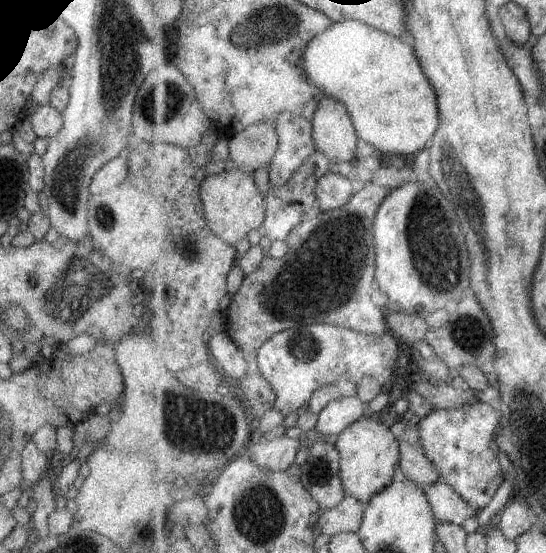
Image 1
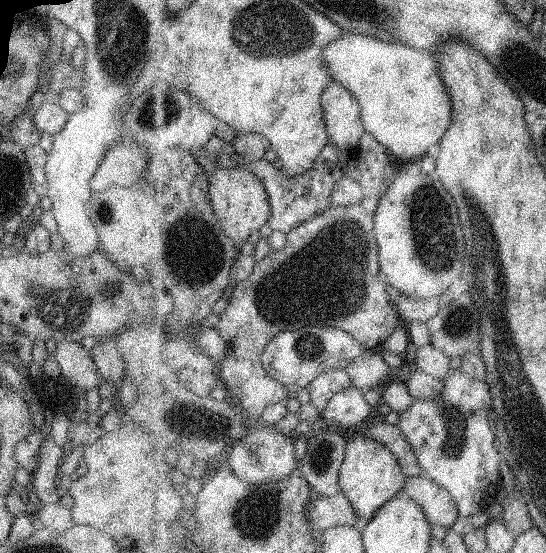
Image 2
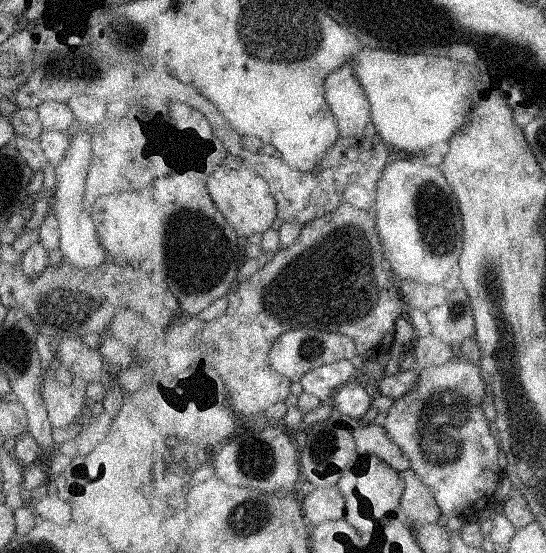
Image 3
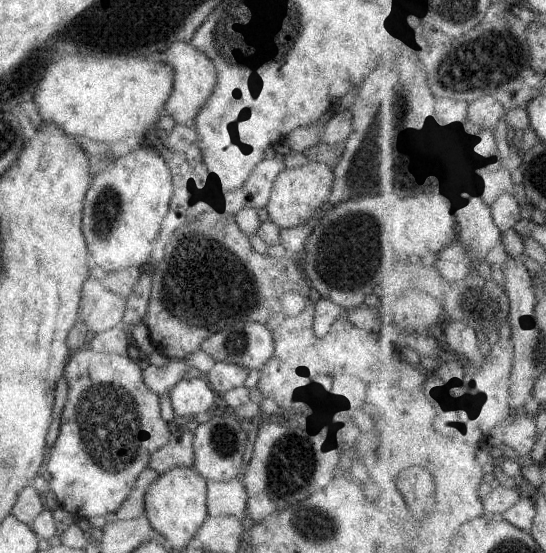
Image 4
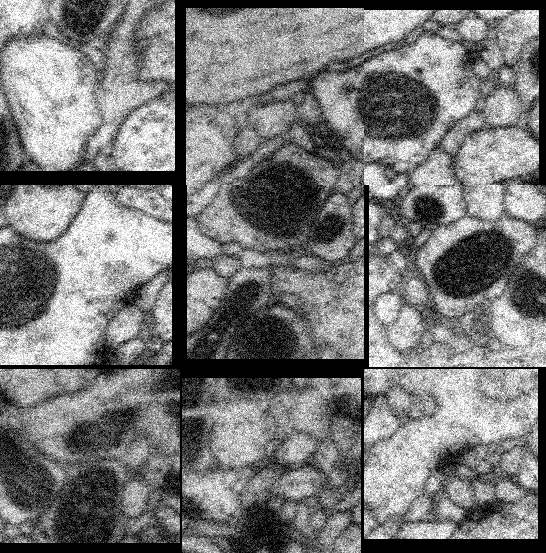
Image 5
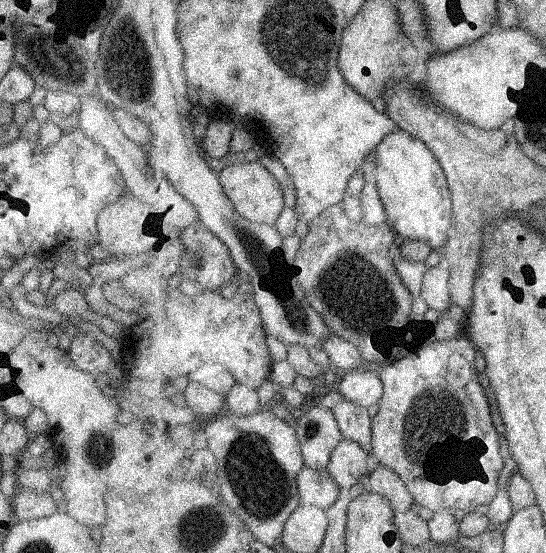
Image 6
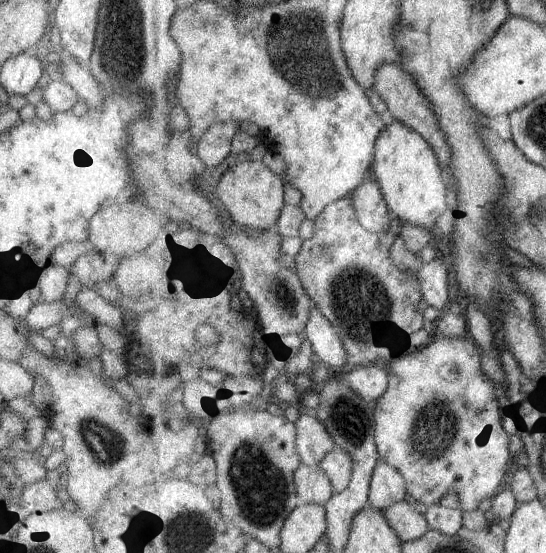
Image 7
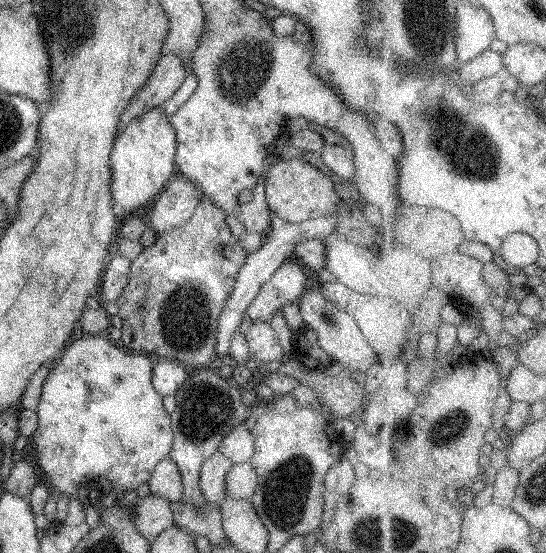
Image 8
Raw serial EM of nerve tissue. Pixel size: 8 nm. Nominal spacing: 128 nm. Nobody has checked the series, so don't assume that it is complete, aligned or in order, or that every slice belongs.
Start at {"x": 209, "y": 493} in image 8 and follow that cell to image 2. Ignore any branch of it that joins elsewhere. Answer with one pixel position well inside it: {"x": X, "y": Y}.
{"x": 392, "y": 435}

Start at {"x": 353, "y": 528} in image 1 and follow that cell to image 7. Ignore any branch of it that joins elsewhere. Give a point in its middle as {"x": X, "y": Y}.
{"x": 314, "y": 485}

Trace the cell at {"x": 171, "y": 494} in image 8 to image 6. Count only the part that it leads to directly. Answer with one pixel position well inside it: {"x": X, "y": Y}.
{"x": 383, "y": 480}

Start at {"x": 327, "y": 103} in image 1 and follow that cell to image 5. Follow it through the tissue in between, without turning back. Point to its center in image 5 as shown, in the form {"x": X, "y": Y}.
{"x": 42, "y": 212}

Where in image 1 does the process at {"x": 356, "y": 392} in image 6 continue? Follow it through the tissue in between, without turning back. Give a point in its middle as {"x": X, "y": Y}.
{"x": 340, "y": 415}

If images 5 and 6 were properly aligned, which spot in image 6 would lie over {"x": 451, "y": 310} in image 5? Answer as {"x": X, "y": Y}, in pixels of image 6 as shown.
{"x": 213, "y": 443}

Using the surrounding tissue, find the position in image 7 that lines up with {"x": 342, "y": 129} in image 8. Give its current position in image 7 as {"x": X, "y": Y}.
{"x": 203, "y": 129}

